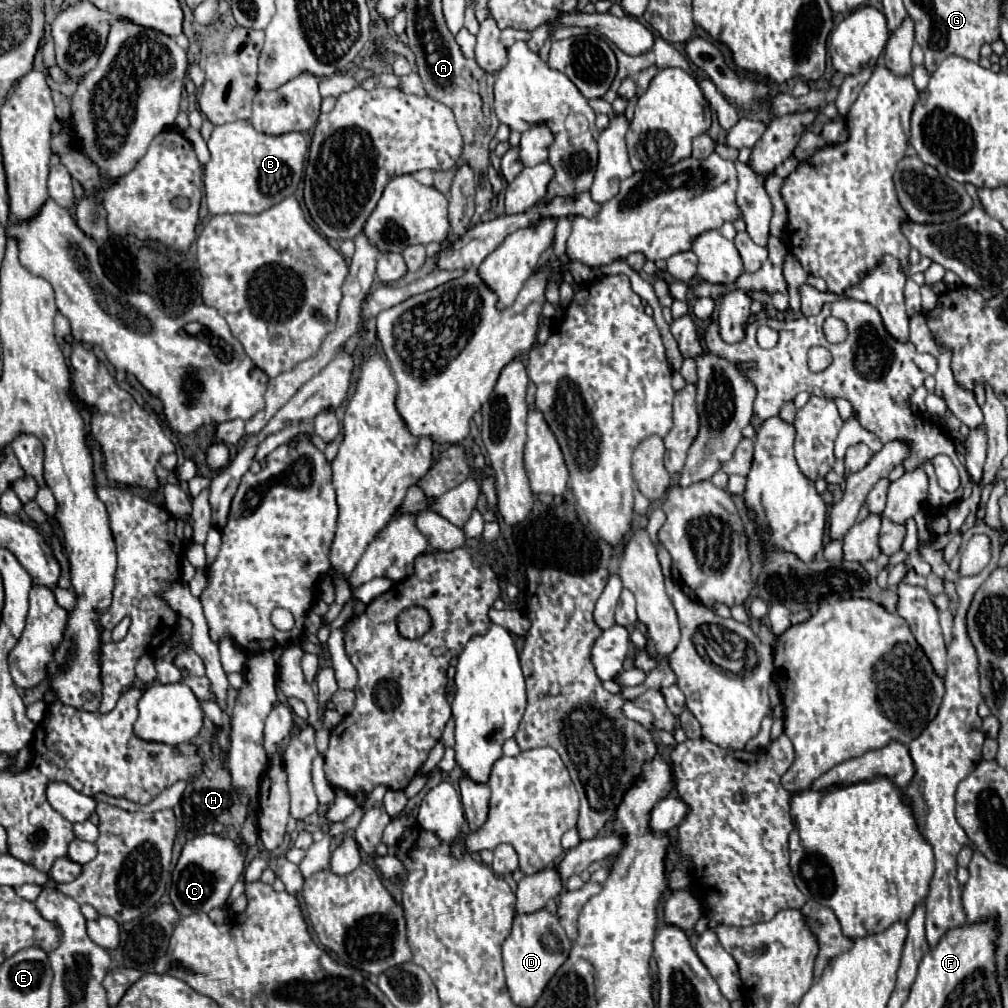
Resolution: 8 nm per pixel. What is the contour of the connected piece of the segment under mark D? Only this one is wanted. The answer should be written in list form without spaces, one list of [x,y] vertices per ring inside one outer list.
[[[538,909],[534,913],[516,913],[512,931],[502,945],[504,973],[512,1001],[520,1007],[532,1007],[538,1001],[538,995],[542,995],[546,983],[568,959],[568,951],[570,939],[566,937],[556,915],[546,909]]]

